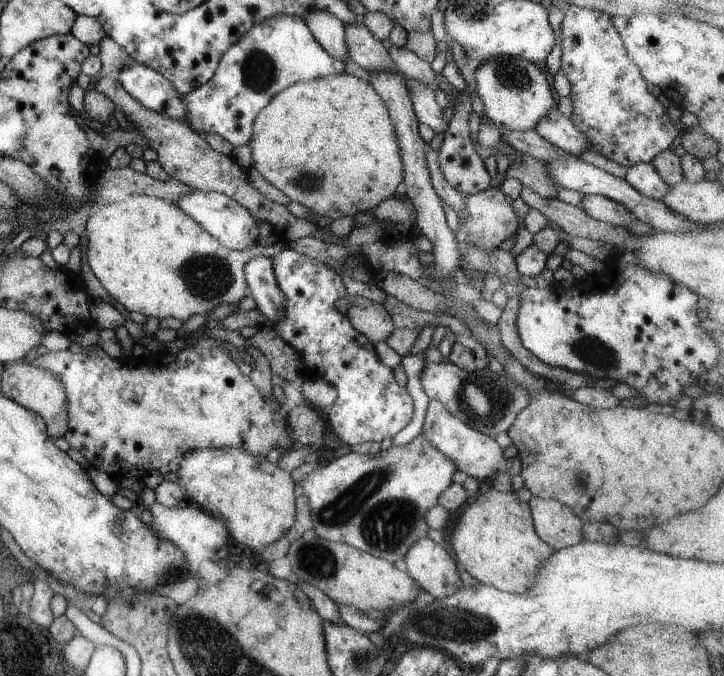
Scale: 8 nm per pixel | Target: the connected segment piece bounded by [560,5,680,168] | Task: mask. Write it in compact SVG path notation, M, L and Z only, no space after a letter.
M570 5L564 12L560 30L561 70L571 84L572 122L588 137L594 152L629 168L638 163L650 163L660 151L670 148L680 126L670 119L658 98L648 92L646 79L628 54L609 14L576 5Z

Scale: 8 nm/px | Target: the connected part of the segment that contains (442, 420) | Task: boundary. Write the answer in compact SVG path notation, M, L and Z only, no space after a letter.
M430 399L426 405L425 421L422 434L434 445L441 453L451 458L458 470L473 476L478 481L488 480L494 476L498 470L498 462L502 462L504 451L498 445L494 437L478 432L469 427L465 422L457 419L438 399Z

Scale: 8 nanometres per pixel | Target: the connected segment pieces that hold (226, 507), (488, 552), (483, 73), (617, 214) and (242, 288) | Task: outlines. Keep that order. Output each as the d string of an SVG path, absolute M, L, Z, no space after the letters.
M232 447L195 448L183 455L176 474L179 476L178 484L184 487L186 497L203 509L218 515L228 525L229 534L234 537L234 540L248 546L254 552L266 546L281 547L284 537L296 520L294 500L299 494L298 484L294 483L288 471L270 463L267 456L255 457L252 453Z
M491 488L472 504L465 505L450 536L458 566L498 590L526 594L545 559L555 553L555 548L537 535L529 503L522 502L517 492L503 493Z
M498 57L475 67L476 94L484 104L484 112L502 131L534 129L542 115L556 109L556 100L548 76L534 63L521 58Z
M585 195L578 206L588 216L617 227L626 227L636 219L623 204L600 195Z
M127 195L120 201L116 201L107 205L102 205L100 210L87 220L84 226L87 237L89 238L89 245L87 250L87 256L89 258L89 265L93 270L94 276L98 278L101 285L106 288L106 292L110 294L111 298L114 298L116 302L120 302L127 311L139 312L144 314L147 318L178 318L178 320L188 320L195 314L202 314L210 312L220 306L220 304L236 303L248 295L248 285L245 279L245 266L252 258L260 256L266 252L266 247L262 245L252 244L252 246L245 248L241 251L235 251L227 249L222 246L219 240L216 240L199 222L196 222L194 218L187 215L178 205L174 203L166 202L158 197L151 197L150 195Z

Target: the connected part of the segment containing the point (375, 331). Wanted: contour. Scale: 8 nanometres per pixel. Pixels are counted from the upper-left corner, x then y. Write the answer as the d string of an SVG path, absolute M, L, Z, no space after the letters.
M361 295L345 296L350 301L349 315L350 322L361 335L366 336L374 345L377 342L385 341L395 329L392 322L393 317L386 311L383 304L366 299Z

